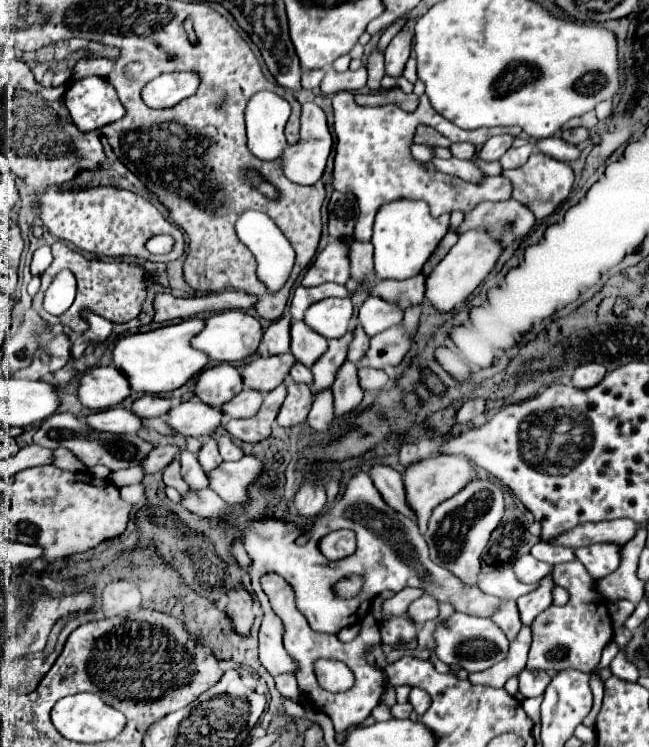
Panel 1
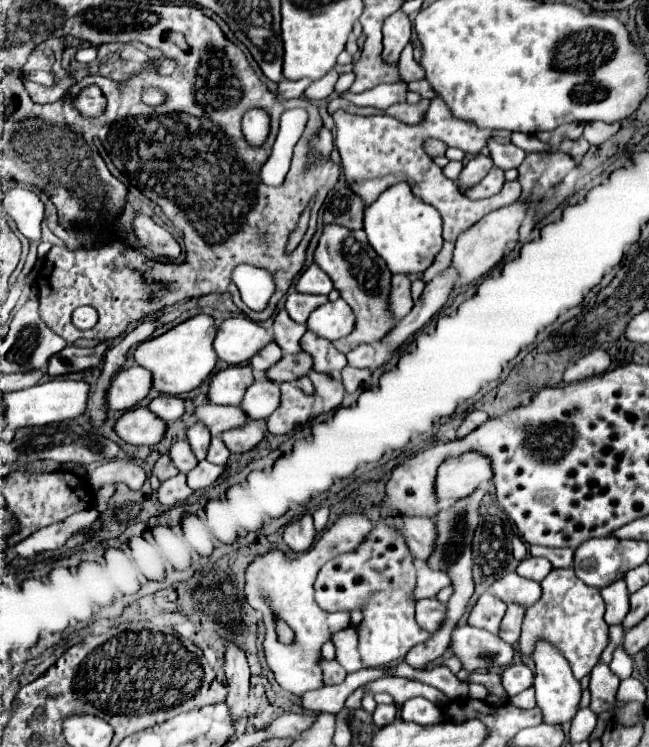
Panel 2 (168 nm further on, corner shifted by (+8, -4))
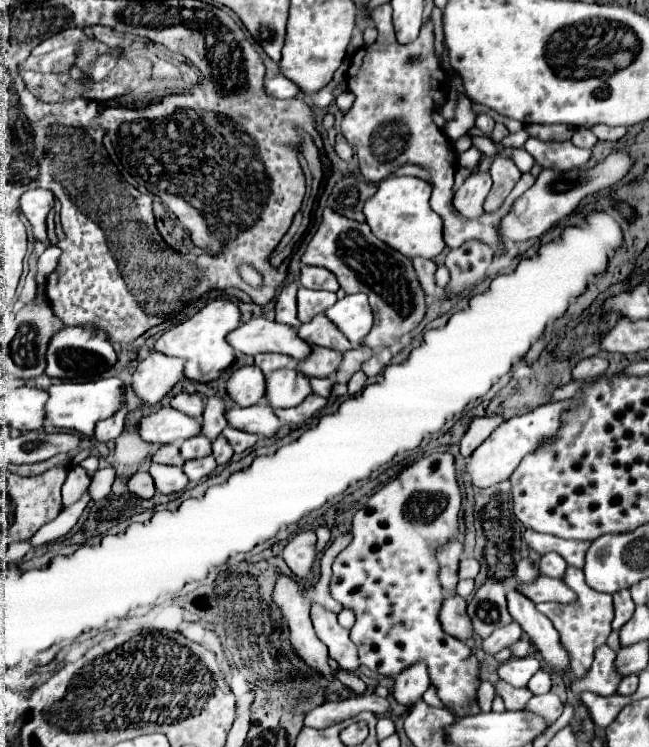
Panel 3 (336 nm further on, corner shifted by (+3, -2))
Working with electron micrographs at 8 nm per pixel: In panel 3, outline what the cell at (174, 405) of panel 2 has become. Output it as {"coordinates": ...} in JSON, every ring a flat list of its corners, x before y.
{"coordinates":[[177,394,175,398,171,398,171,408,191,416,191,418,197,418,203,414,203,402,201,402,201,396,199,394]]}

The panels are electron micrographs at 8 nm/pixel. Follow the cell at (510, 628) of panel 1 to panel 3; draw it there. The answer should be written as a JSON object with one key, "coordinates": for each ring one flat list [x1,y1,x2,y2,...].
{"coordinates":[[487,580,473,596,471,604,467,606,469,618,473,622,475,634,487,638,493,630,509,624,513,618,507,610,505,588,501,582]]}

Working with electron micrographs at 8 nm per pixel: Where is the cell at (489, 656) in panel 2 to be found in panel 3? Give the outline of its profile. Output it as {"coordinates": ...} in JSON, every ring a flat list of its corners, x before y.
{"coordinates":[[517,640,513,646,509,646,511,648,511,654,515,656,515,658,525,658,525,656,529,656,529,654,533,654,535,652,535,646,529,642,529,640]]}

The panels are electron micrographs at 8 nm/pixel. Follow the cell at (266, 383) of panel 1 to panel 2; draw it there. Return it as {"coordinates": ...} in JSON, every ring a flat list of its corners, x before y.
{"coordinates":[[298,352,298,354,286,354,280,362,276,362,266,376,270,380,280,382,296,382,298,378,306,376,312,370,312,356,308,356,308,352]]}

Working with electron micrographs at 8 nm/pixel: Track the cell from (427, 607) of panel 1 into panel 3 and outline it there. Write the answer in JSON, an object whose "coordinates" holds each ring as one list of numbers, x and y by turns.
{"coordinates":[[447,596,443,600,443,606,439,610,439,622,447,634,451,634,457,640,467,640,473,632,471,618,465,610,465,600,461,596]]}

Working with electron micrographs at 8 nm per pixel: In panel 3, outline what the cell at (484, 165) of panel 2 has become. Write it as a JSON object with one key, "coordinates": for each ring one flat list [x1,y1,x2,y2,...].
{"coordinates":[[475,170,471,176,463,182,463,186,453,196,453,206,457,212,461,212,465,218,477,218,483,214,483,200,491,190,491,178,489,172]]}

